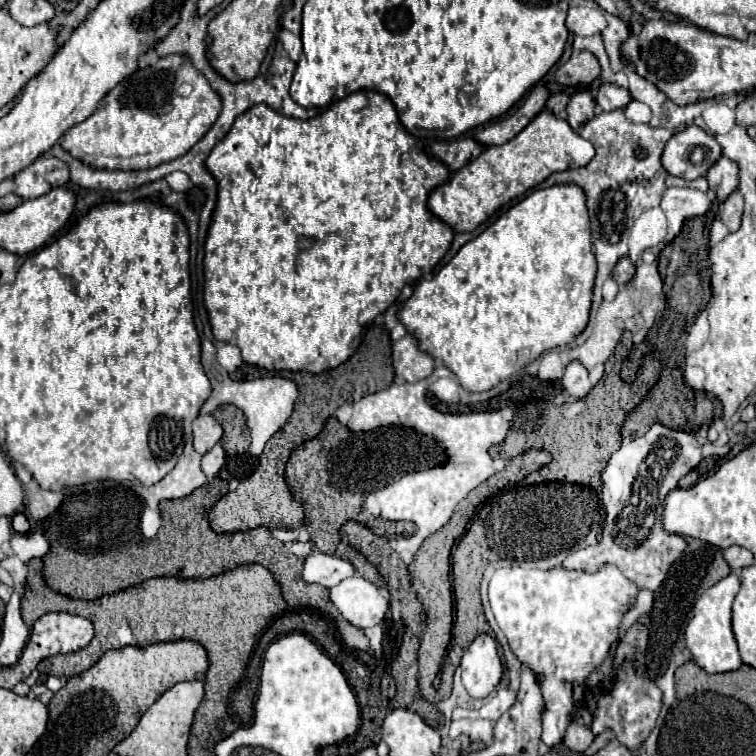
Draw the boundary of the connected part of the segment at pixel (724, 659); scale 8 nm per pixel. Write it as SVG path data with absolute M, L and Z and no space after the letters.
M733 572L729 576L725 576L723 580L719 580L715 586L705 590L703 596L699 596L699 600L695 602L695 608L693 608L693 618L687 624L685 644L691 650L693 660L709 674L731 672L743 664L739 658L735 634L731 630L731 604L733 604L733 598L737 596L739 588L741 588L741 578Z

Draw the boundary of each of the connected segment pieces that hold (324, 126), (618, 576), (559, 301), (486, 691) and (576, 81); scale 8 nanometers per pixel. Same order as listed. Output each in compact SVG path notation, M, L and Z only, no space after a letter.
M355 92L331 104L311 120L287 118L267 104L257 104L235 120L231 132L213 148L213 152L205 160L205 168L217 182L217 204L211 216L203 258L205 310L209 314L213 336L221 342L235 344L241 350L243 360L259 368L293 372L305 370L319 374L343 364L359 348L367 326L397 300L403 286L419 280L423 274L429 274L437 266L437 262L449 250L455 234L445 222L441 222L427 210L427 194L435 186L443 184L449 178L449 172L443 172L443 168L439 168L435 160L427 160L427 156L423 156L417 138L407 134L407 130L399 122L397 110L391 100L379 92Z
M605 564L599 572L583 572L583 570L567 570L563 566L555 566L549 570L523 568L523 566L505 566L499 568L489 582L489 602L495 614L495 620L503 634L507 636L511 652L517 660L529 668L537 684L541 688L541 696L545 702L543 712L543 732L541 742L549 748L559 744L565 736L567 726L573 722L573 710L581 704L587 678L599 670L599 666L609 658L611 650L619 644L619 628L629 610L637 604L637 584L621 574L621 570L613 564Z
M555 184L549 188L539 188L533 190L529 196L525 196L521 202L511 206L505 214L501 214L487 230L483 230L477 238L469 240L461 250L449 260L447 266L443 266L433 280L421 282L415 288L415 294L403 302L403 308L399 310L399 322L405 324L407 332L413 334L419 340L421 350L429 352L433 358L439 358L445 362L449 370L453 370L463 384L465 390L469 392L485 392L497 386L501 380L513 376L527 364L531 364L535 358L539 358L543 352L565 346L569 344L575 336L579 336L587 322L589 322L589 310L591 310L591 294L593 294L593 284L595 284L595 272L597 272L597 262L595 254L591 250L591 234L589 234L589 214L587 214L587 196L581 186L577 184Z
M479 636L461 658L463 686L471 698L487 698L501 680L503 666L493 636Z
M575 52L563 66L555 72L555 82L561 86L581 86L591 84L599 76L601 68L591 52Z

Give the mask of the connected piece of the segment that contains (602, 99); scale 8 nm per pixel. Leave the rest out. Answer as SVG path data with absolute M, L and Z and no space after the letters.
M601 84L595 94L595 104L603 112L611 112L617 108L625 108L627 100L631 100L629 92L625 88L619 88L617 84Z

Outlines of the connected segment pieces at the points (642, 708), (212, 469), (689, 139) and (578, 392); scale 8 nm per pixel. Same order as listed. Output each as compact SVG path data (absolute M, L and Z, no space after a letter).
M627 668L619 672L619 684L615 686L615 690L607 696L601 696L597 702L597 714L593 718L591 730L595 736L599 736L603 732L603 728L611 728L617 736L617 740L625 746L639 748L643 744L643 740L649 736L649 732L655 726L655 720L659 716L661 710L661 692L657 688L657 684L653 680L649 680L645 674L641 674L635 668Z
M217 444L217 446L213 446L213 448L203 456L203 464L201 464L201 466L203 466L205 476L207 476L209 480L213 480L213 478L217 476L217 472L221 470L223 462L225 462L225 450L223 450L221 444Z
M689 126L669 138L663 148L661 164L673 176L695 180L703 176L719 156L721 146L715 138L697 126Z
M579 360L569 362L569 366L565 368L565 376L563 376L563 388L573 396L573 398L583 398L587 396L587 392L593 388L589 374L585 370L585 366Z

